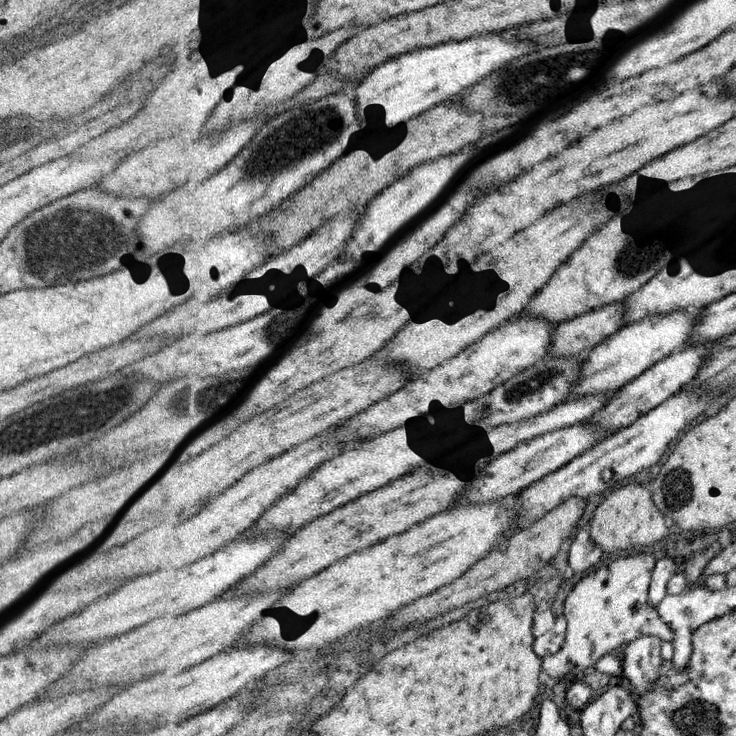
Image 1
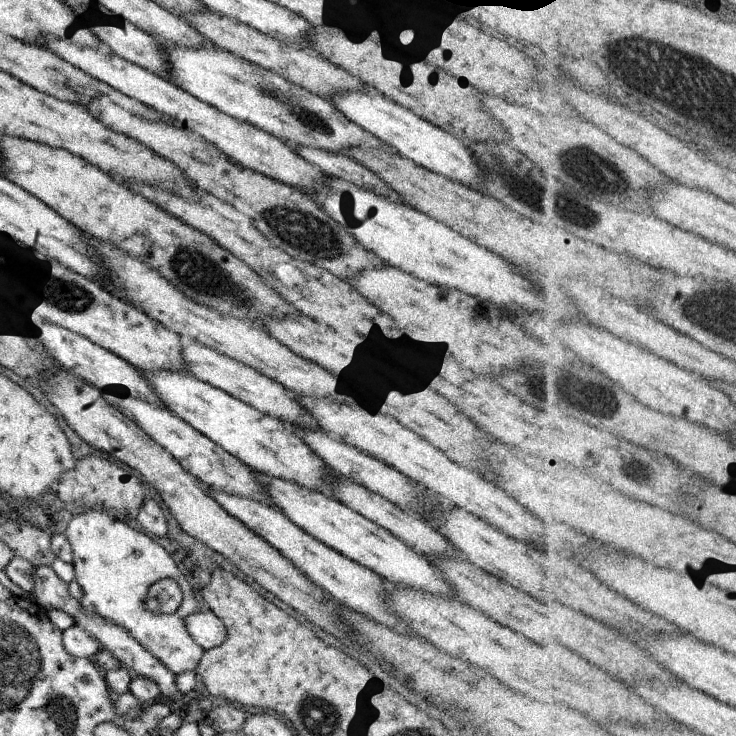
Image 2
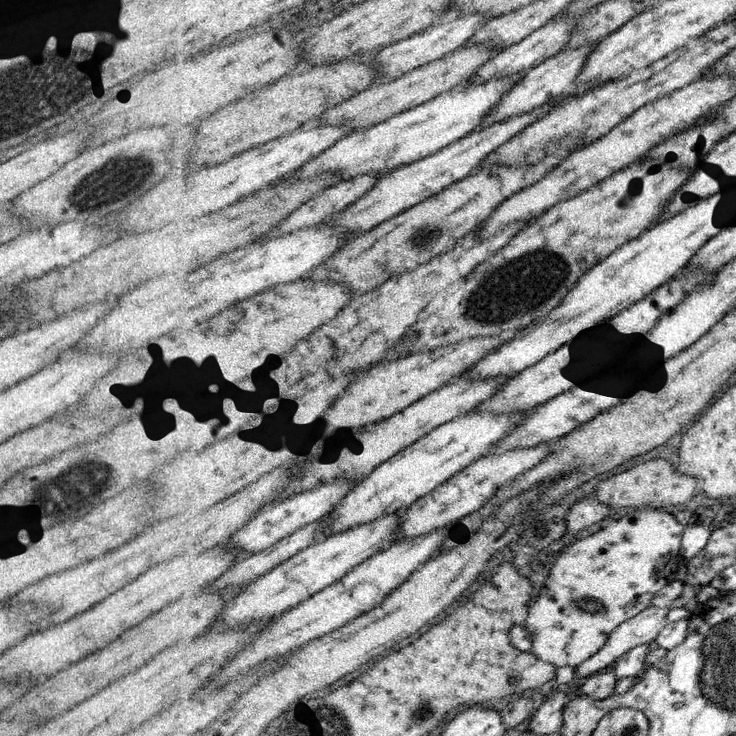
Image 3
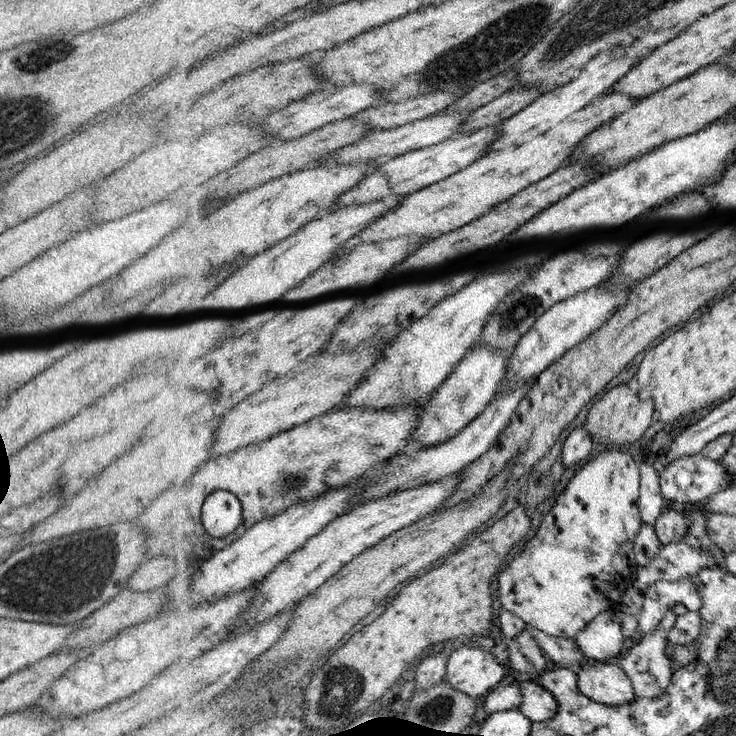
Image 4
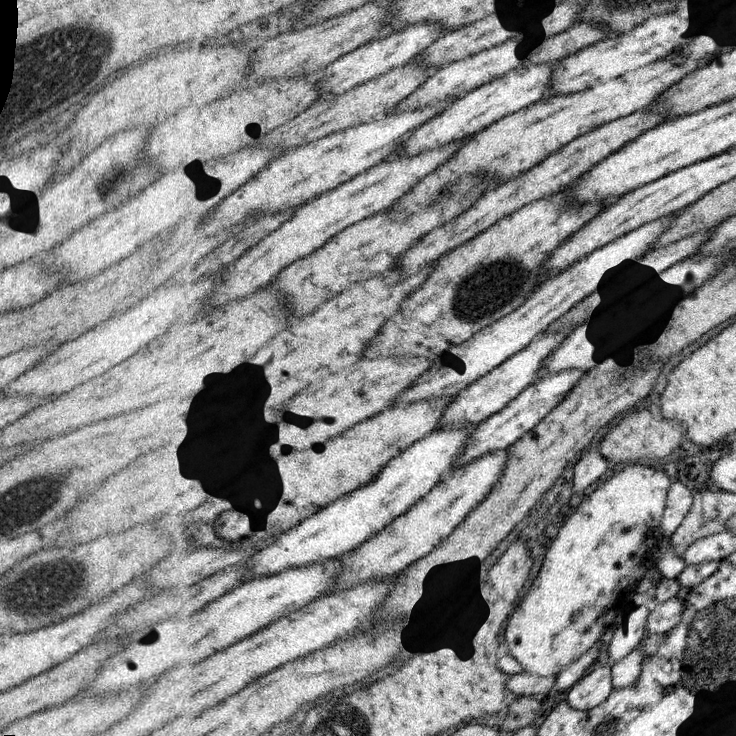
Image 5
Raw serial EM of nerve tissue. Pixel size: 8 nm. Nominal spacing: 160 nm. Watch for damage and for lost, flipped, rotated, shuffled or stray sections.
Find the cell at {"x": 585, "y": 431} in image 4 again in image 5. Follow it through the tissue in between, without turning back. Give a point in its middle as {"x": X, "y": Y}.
{"x": 593, "y": 465}

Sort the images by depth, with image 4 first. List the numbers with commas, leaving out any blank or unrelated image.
4, 5, 3, 2, 1

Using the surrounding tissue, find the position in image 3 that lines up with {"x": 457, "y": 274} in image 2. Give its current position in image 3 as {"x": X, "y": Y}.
{"x": 276, "y": 271}

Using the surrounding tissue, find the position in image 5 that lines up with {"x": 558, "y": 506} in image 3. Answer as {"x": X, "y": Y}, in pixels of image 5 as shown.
{"x": 567, "y": 479}

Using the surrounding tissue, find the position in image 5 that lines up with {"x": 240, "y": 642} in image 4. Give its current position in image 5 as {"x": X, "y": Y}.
{"x": 251, "y": 645}

